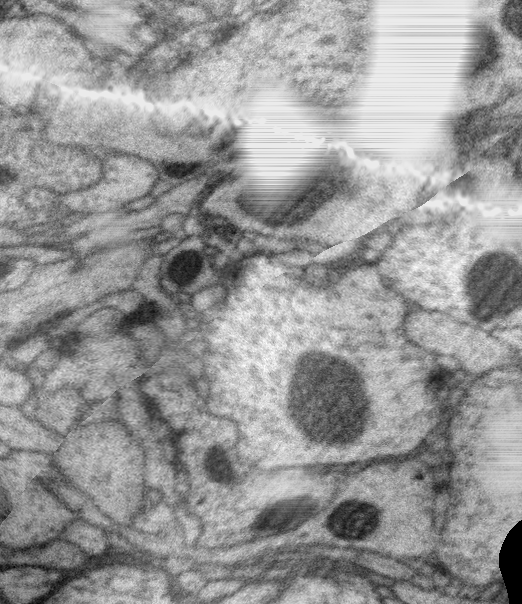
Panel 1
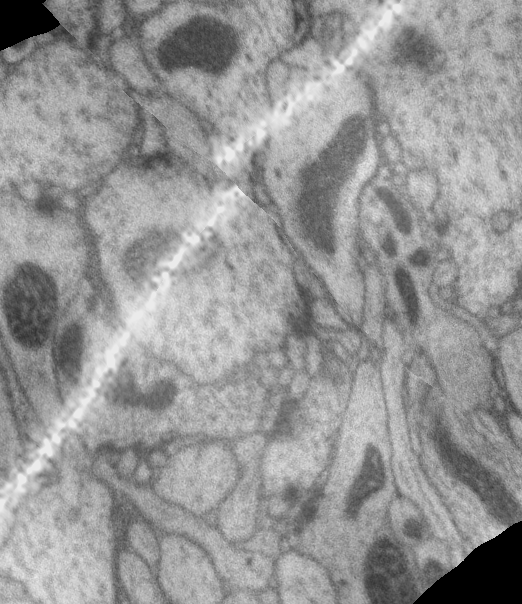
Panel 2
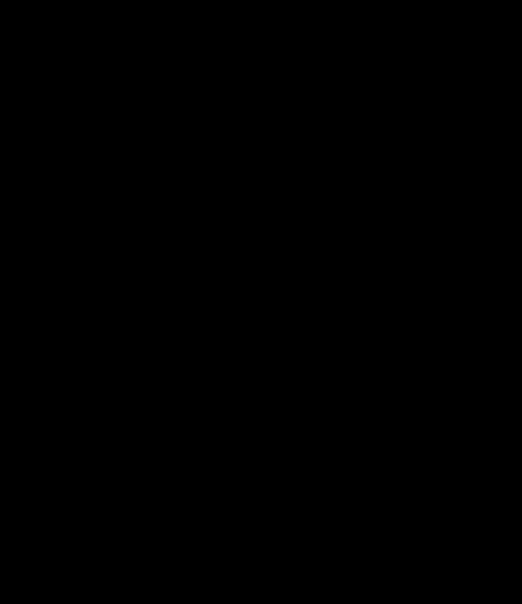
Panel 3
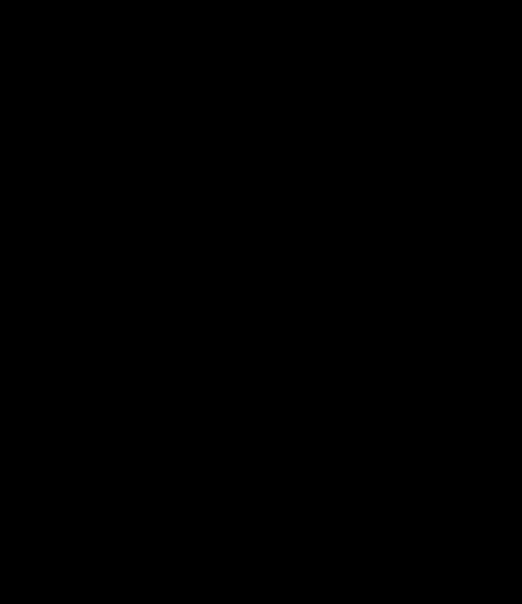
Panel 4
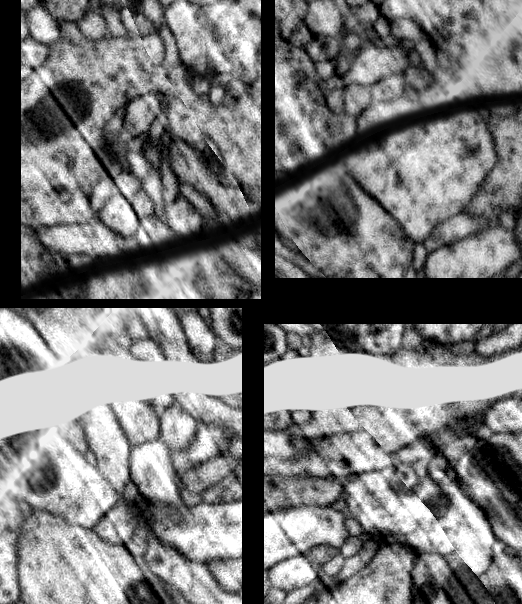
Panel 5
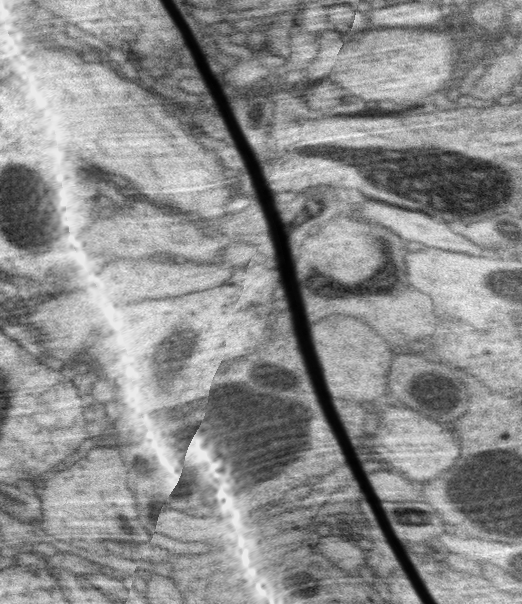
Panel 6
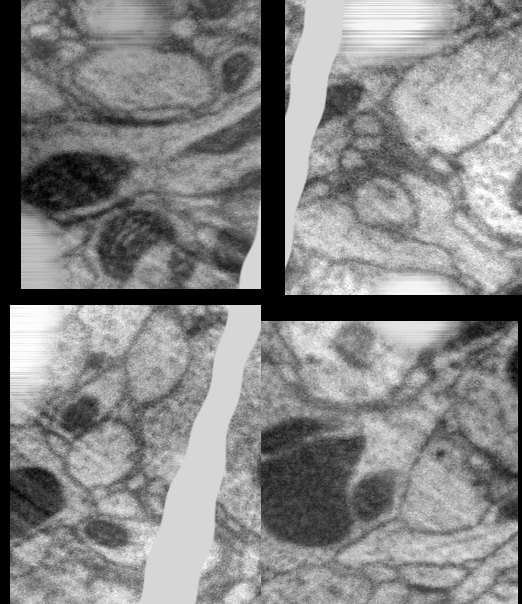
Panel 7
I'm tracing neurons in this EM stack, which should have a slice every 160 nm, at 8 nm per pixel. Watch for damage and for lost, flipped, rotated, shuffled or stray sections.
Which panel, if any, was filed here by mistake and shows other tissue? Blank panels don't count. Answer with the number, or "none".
5

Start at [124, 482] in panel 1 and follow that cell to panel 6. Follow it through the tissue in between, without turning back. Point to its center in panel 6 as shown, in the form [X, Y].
[348, 358]

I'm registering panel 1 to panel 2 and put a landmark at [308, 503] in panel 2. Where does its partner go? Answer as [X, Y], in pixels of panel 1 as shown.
[46, 334]

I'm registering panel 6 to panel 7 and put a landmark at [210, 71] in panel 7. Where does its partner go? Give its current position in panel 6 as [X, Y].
[280, 97]

